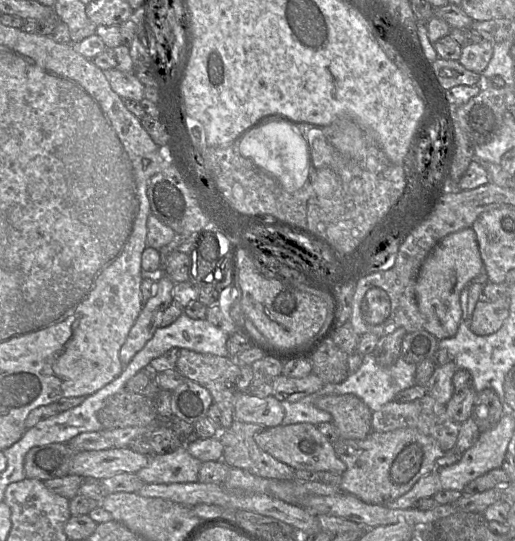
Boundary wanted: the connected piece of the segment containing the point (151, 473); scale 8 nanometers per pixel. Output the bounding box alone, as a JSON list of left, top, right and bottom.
[136,447,202,484]

